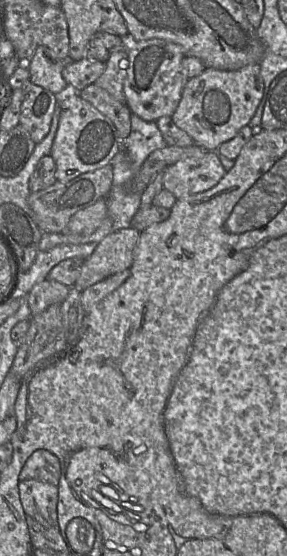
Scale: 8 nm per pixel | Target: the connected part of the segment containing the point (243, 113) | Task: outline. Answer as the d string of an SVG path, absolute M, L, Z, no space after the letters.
M250 64L232 71L206 68L200 75L188 80L171 118L175 125L192 137L196 145L218 153L222 143L234 138L242 127L250 123L263 90L260 64Z

